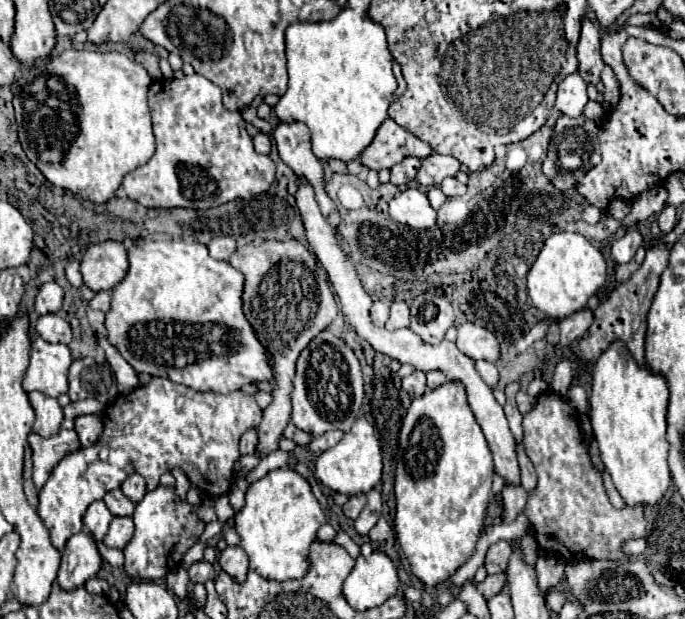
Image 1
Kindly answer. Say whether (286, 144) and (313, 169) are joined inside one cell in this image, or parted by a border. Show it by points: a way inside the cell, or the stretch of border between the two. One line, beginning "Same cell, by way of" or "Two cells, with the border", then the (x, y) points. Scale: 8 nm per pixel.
Same cell, by way of (286, 150)

